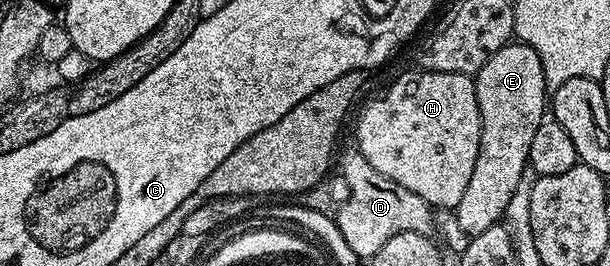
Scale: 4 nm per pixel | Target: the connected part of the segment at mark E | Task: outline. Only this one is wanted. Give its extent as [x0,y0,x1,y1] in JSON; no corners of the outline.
[455,42,547,238]

